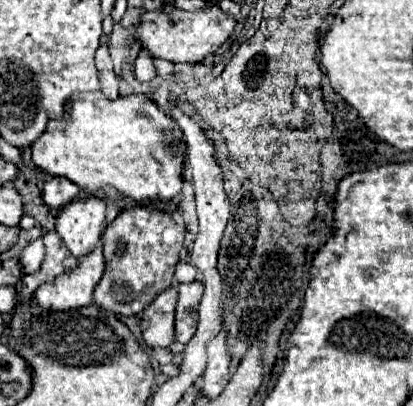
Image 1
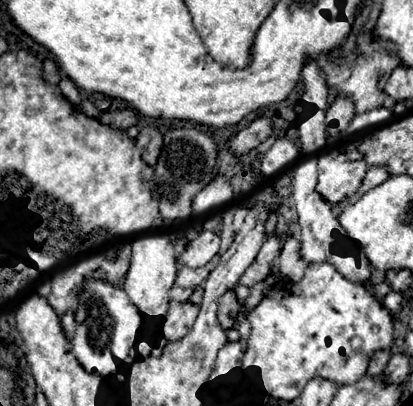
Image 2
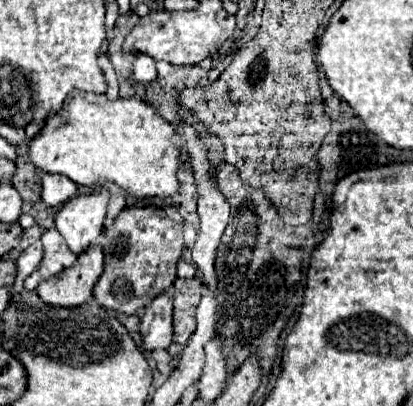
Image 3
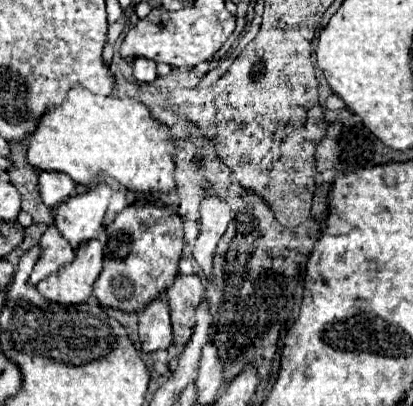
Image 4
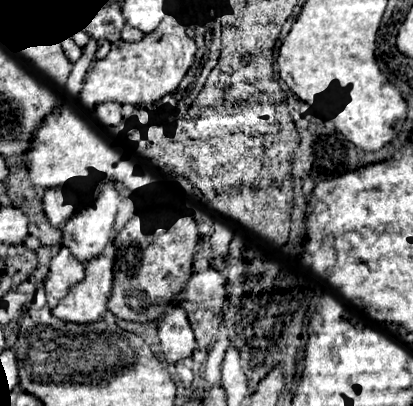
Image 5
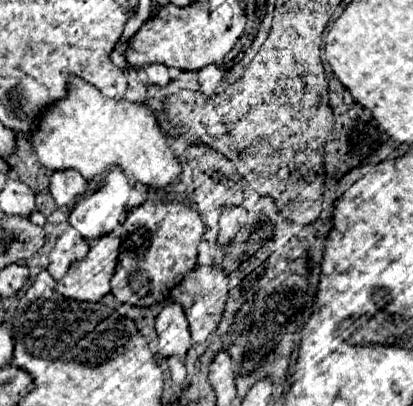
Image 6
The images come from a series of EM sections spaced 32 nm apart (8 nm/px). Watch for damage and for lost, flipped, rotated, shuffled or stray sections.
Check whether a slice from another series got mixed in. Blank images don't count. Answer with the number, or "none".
2

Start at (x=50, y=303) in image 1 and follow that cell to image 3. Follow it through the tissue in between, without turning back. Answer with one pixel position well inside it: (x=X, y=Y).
(x=74, y=289)

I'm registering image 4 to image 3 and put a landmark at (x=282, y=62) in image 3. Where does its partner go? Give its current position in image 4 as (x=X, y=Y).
(x=282, y=62)

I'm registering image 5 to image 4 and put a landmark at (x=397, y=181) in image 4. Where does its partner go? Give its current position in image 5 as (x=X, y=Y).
(x=378, y=183)

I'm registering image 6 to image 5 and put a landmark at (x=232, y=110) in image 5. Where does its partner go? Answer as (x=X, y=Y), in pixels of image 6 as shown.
(x=275, y=87)

